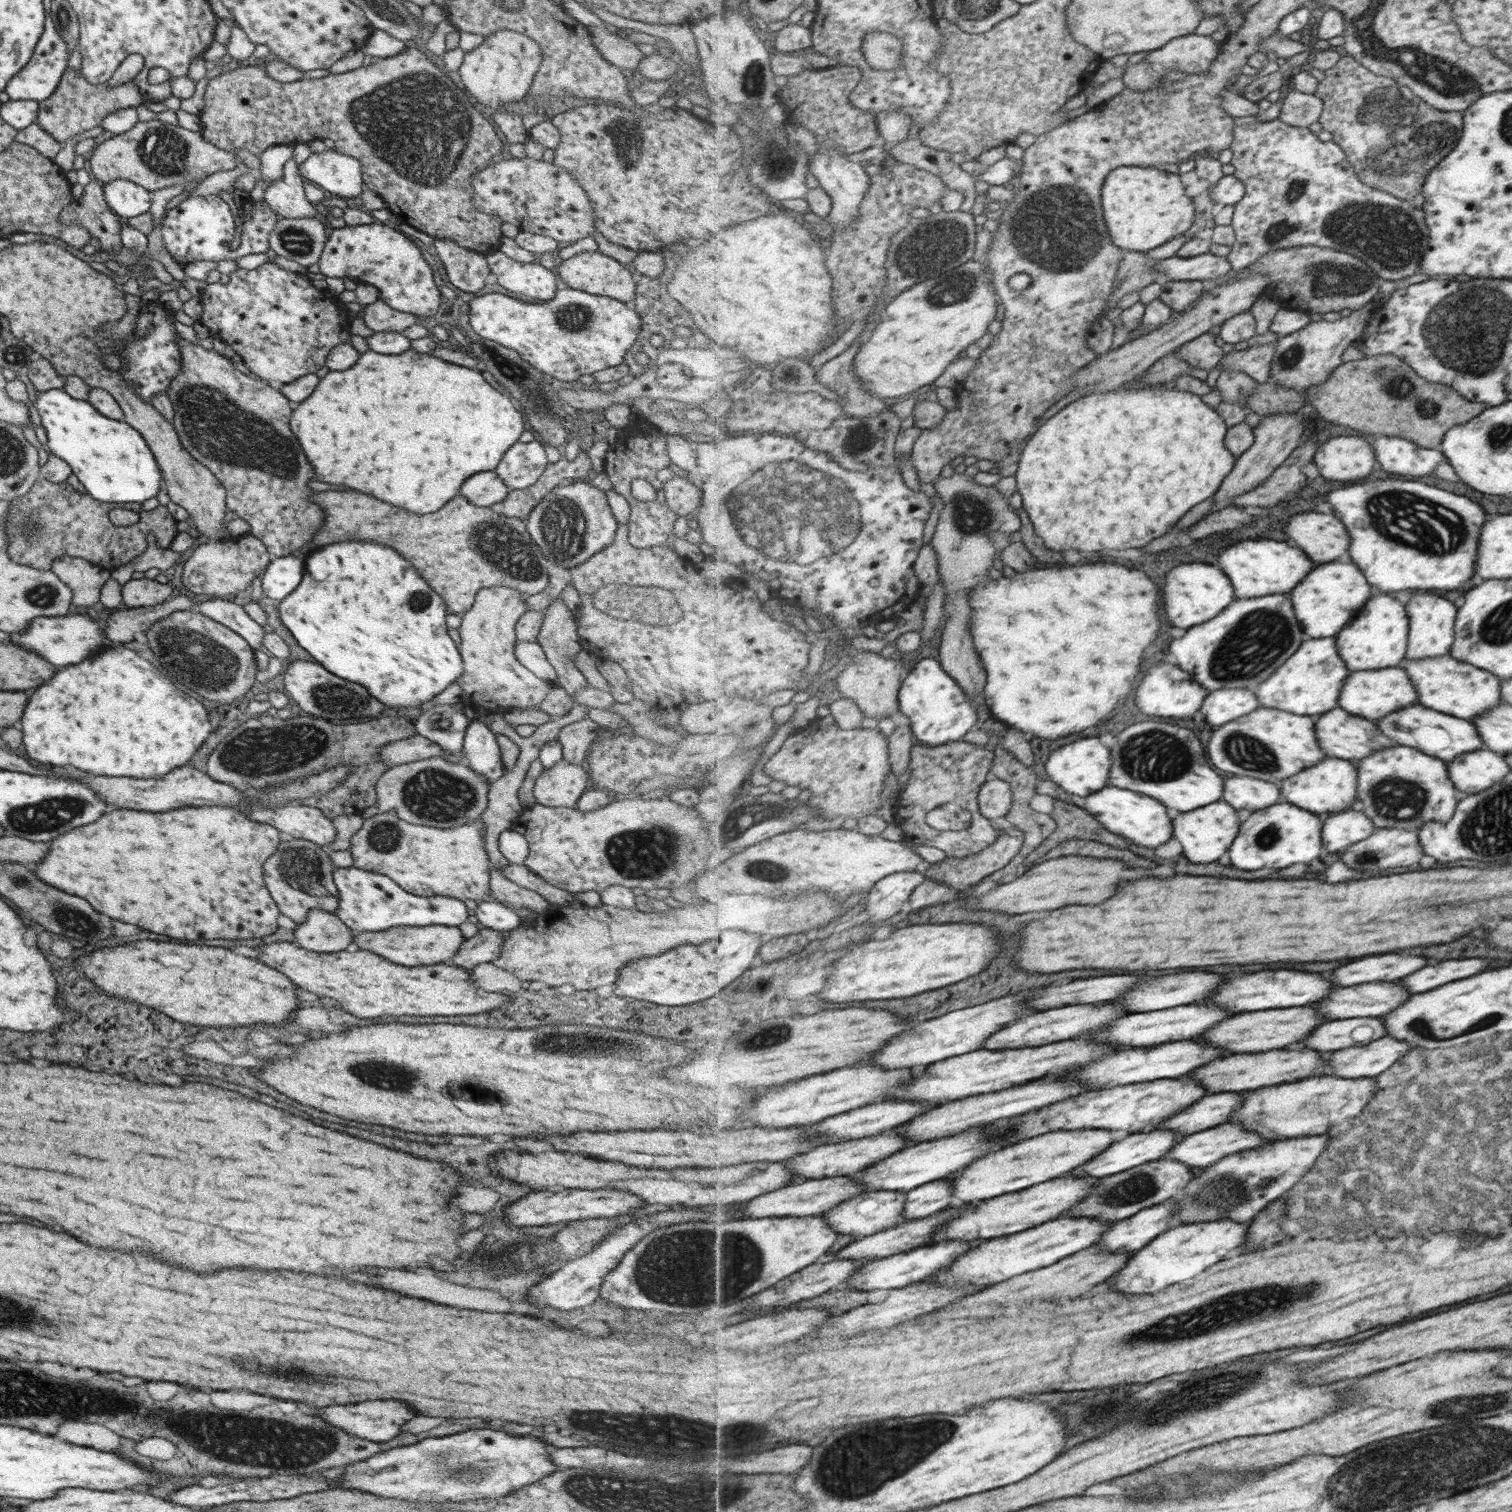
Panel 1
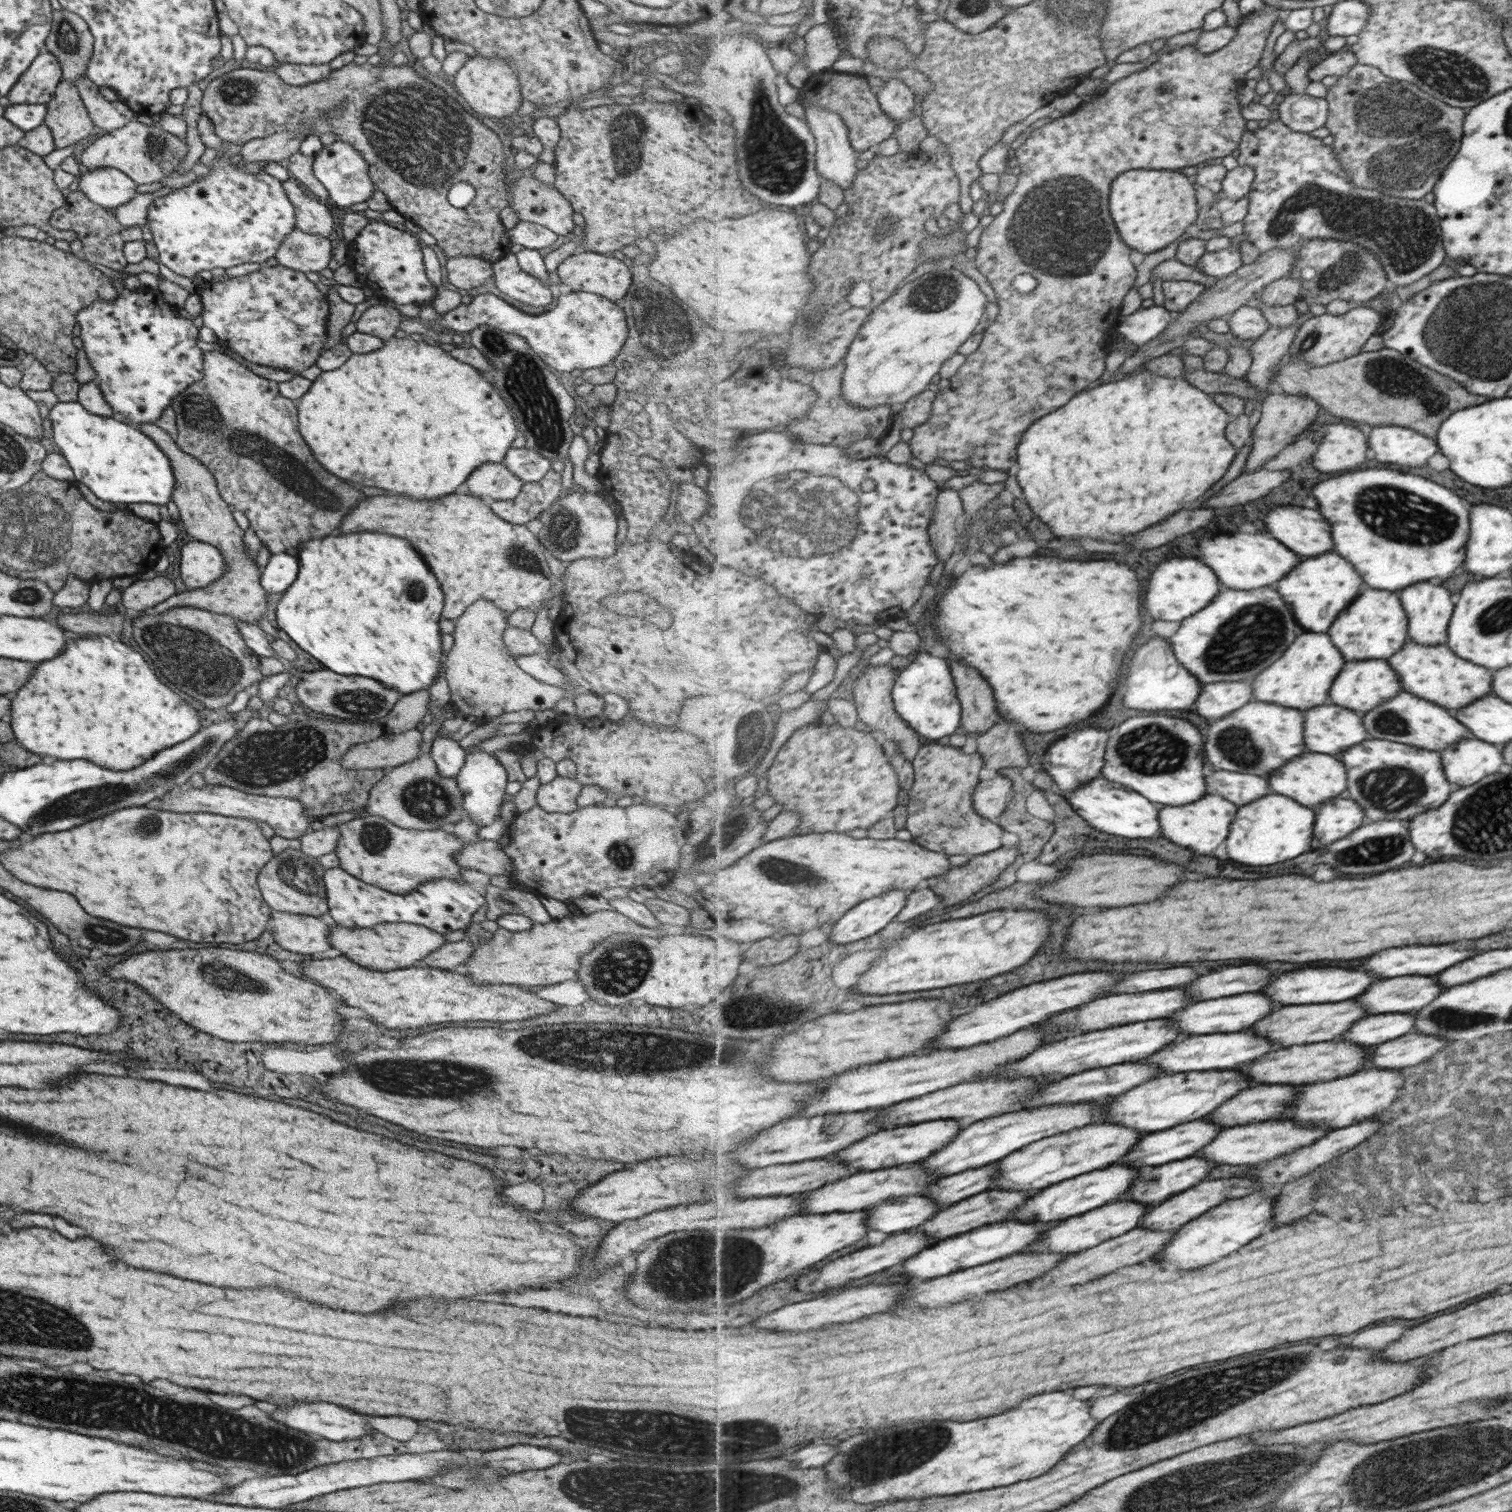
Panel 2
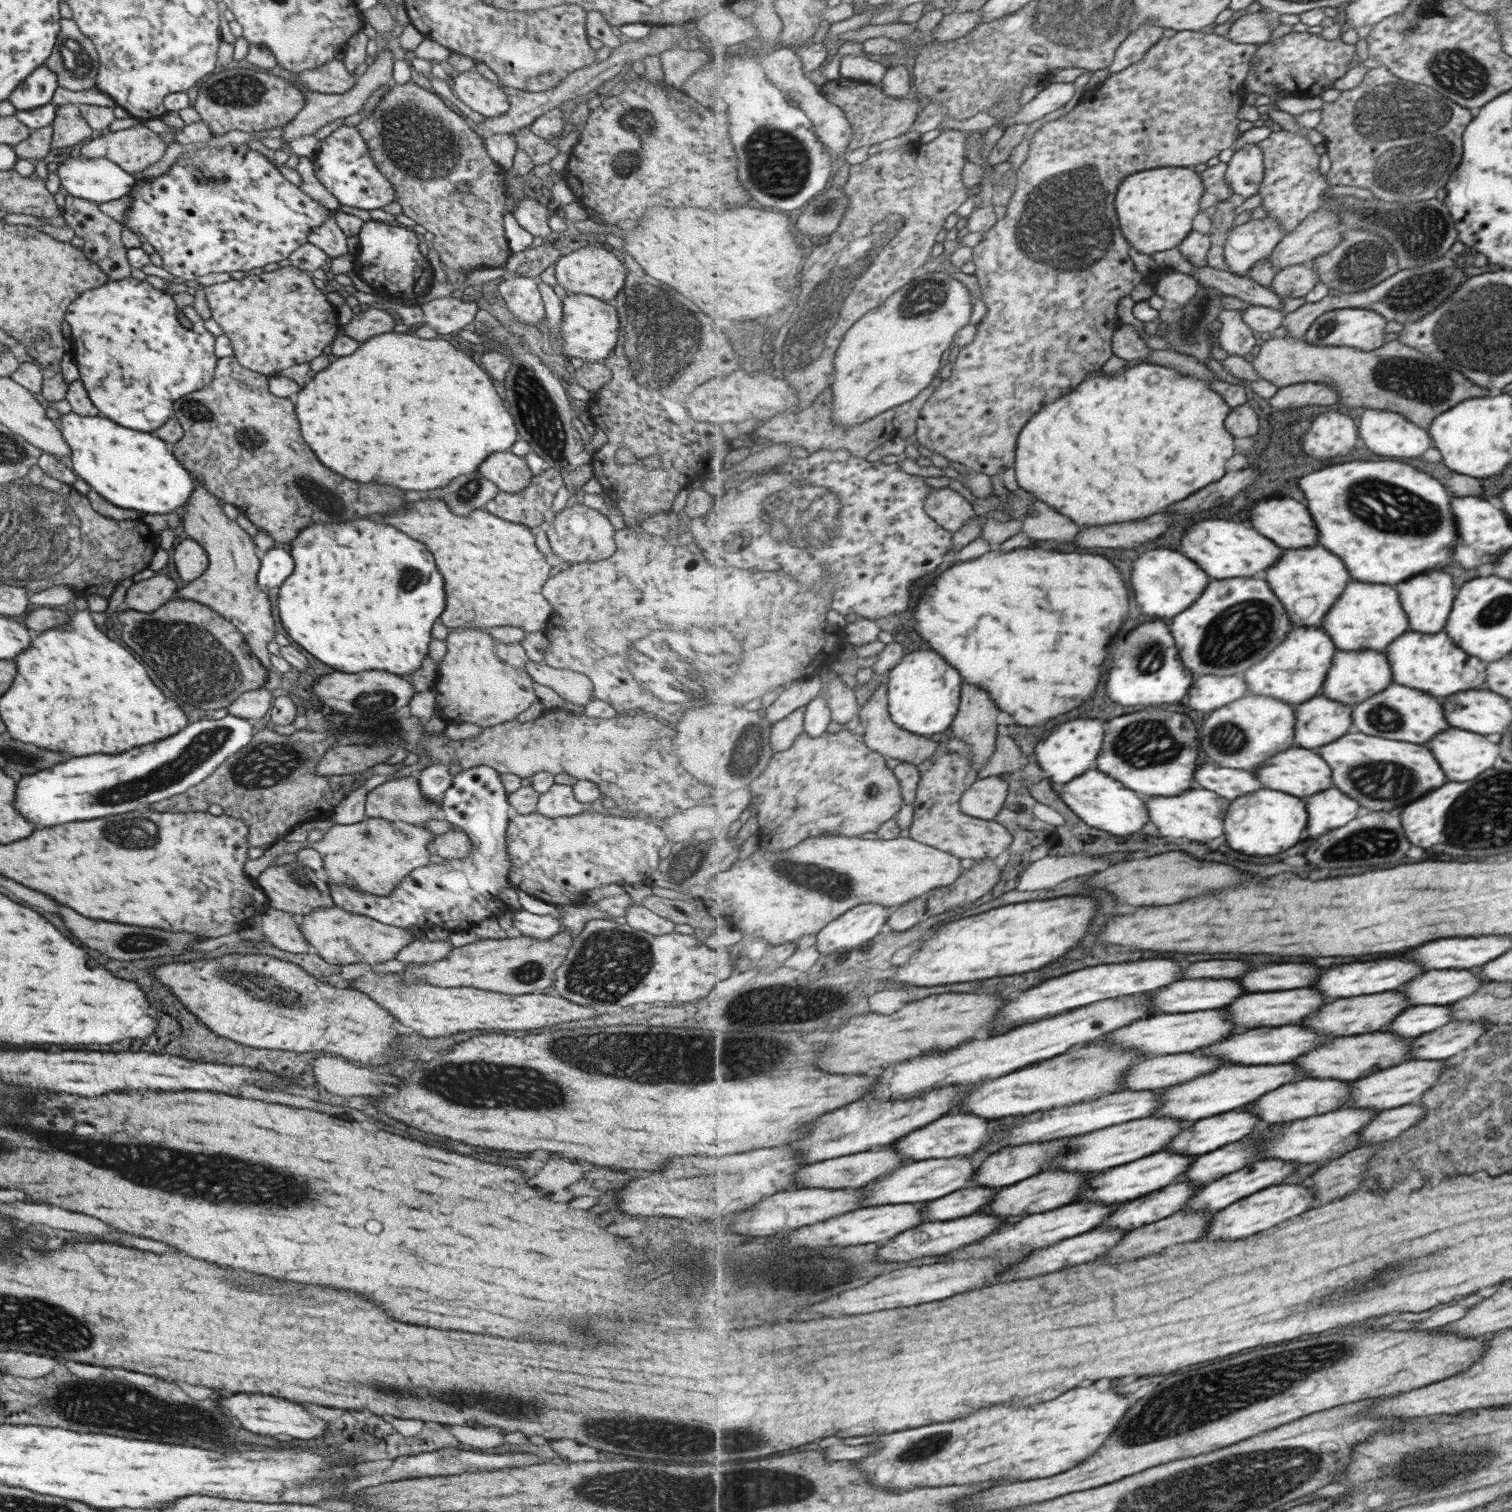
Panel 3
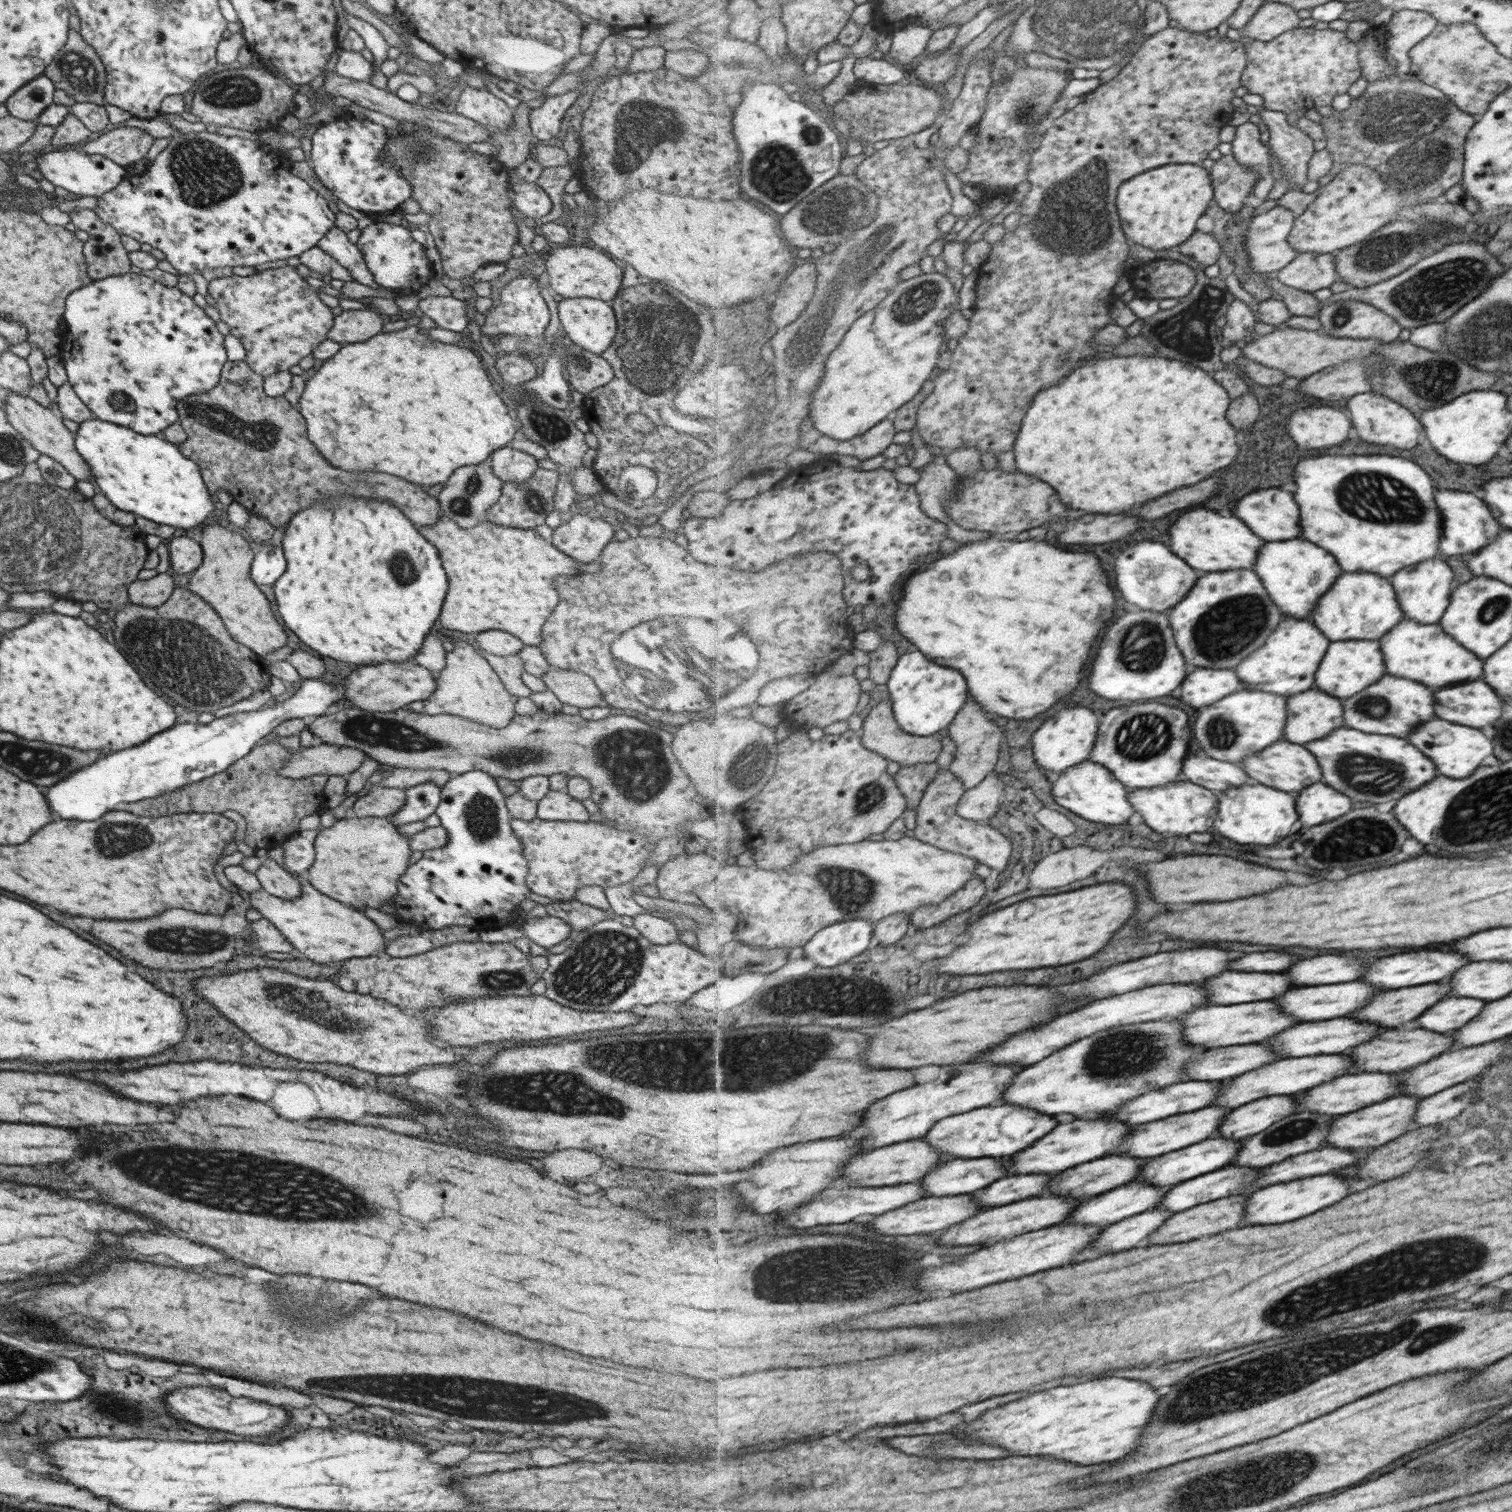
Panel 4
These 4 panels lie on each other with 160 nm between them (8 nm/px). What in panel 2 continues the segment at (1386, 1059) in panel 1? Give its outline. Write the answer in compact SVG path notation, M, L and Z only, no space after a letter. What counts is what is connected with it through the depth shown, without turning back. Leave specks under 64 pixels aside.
M1414 1031L1389 1040L1385 1044L1377 1044L1373 1048L1373 1060L1370 1066L1383 1069L1400 1069L1404 1066L1419 1065L1447 1045L1447 1041L1438 1036L1423 1035Z

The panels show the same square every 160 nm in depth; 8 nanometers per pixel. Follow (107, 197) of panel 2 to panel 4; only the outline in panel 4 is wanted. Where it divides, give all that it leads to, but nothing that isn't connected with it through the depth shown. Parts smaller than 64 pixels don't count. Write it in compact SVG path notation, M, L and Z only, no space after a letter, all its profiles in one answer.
M55 150L35 158L42 178L48 180L54 187L64 188L72 196L99 197L115 188L126 176L126 169L111 160L98 156L87 155L75 150Z

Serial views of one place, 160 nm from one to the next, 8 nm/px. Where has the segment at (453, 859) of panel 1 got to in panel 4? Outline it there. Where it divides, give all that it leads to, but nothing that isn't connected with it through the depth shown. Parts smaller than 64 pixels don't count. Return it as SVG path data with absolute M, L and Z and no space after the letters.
M349 814L343 819L337 819L331 827L319 831L314 838L315 856L313 864L307 870L307 884L317 892L354 909L364 906L381 909L397 894L399 877L408 867L407 860L412 852L409 841L410 837L399 834L396 826L387 818L357 818Z

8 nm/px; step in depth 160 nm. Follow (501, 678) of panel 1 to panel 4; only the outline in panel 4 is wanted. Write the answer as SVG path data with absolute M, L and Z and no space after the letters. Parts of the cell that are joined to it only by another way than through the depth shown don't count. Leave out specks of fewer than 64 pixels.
M453 640L446 651L443 670L434 677L434 691L423 700L422 713L452 714L491 728L503 728L515 714L513 704L516 700L477 646L470 640Z

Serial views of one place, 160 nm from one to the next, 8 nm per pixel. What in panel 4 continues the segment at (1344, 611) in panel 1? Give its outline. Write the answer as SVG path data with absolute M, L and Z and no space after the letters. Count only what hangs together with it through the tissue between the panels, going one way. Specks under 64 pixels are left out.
M1287 540L1287 542L1269 542L1261 552L1261 558L1255 566L1259 578L1263 578L1265 588L1271 598L1281 606L1281 610L1293 618L1309 618L1325 592L1335 584L1343 574L1343 567L1325 548L1307 542L1307 540Z

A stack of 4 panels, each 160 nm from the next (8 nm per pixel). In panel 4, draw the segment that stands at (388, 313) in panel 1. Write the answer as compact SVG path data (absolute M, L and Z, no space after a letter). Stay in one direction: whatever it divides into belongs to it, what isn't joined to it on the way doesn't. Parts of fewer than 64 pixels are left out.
M345 305L341 313L333 317L327 339L342 344L363 342L381 333L381 326L383 323L373 307Z

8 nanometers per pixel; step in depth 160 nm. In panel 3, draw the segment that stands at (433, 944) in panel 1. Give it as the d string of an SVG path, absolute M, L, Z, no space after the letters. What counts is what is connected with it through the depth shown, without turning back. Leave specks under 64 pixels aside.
M320 906L309 914L296 916L298 927L311 951L317 953L325 962L334 965L377 964L391 960L402 948L414 942L411 933L398 926L381 924L362 914L351 914L336 906Z

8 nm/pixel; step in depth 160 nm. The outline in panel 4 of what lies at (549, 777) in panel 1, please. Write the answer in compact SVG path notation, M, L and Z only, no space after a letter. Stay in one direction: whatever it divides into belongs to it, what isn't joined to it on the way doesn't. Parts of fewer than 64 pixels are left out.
M549 790L536 802L536 817L546 821L589 821L590 814L582 803L569 796L565 790Z

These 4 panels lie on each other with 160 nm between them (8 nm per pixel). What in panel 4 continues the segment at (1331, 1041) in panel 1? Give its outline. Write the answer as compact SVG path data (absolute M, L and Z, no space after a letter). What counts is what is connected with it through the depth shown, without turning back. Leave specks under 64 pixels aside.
M1449 997L1416 1016L1419 1028L1443 1033L1468 1023L1480 1013L1485 1001L1479 998Z

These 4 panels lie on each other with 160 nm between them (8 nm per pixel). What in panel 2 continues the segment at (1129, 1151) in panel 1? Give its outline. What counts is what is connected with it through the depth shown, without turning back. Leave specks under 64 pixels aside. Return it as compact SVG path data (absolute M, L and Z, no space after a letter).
M1196 1120L1195 1122L1181 1123L1164 1131L1145 1134L1143 1140L1137 1145L1137 1148L1129 1153L1129 1158L1125 1156L1125 1158L1121 1160L1121 1164L1152 1168L1170 1162L1185 1160L1189 1157L1195 1157L1199 1154L1199 1150L1202 1150L1204 1146L1207 1146L1216 1139L1221 1128L1223 1128L1223 1126L1217 1126L1214 1122Z

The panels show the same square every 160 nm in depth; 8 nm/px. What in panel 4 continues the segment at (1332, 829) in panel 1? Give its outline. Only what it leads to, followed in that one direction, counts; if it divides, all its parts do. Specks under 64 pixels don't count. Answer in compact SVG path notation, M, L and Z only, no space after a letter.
M1325 783L1312 784L1296 795L1299 796L1297 810L1301 812L1301 824L1305 826L1319 826L1329 820L1337 820L1337 818L1347 816L1353 810L1353 802L1349 795L1341 794L1339 790Z

